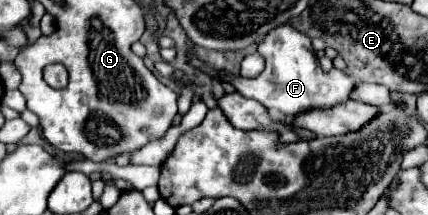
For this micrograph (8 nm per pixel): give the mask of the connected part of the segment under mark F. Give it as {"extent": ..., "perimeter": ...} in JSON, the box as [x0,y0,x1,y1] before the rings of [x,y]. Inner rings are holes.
{"extent":[189,23,357,115],"perimeter":[[[289,23],[279,25],[271,29],[267,35],[263,35],[257,43],[257,51],[265,57],[267,67],[261,75],[247,79],[247,77],[235,77],[225,71],[217,71],[205,61],[201,61],[195,53],[189,55],[189,65],[201,69],[203,73],[217,77],[223,83],[231,83],[243,97],[259,101],[267,111],[279,113],[279,115],[297,115],[299,111],[307,111],[307,107],[331,107],[335,103],[343,103],[349,99],[351,89],[355,87],[357,79],[353,75],[347,75],[339,69],[333,69],[331,73],[325,73],[319,67],[319,60],[315,55],[315,49],[311,45],[311,39],[291,27]]]}

